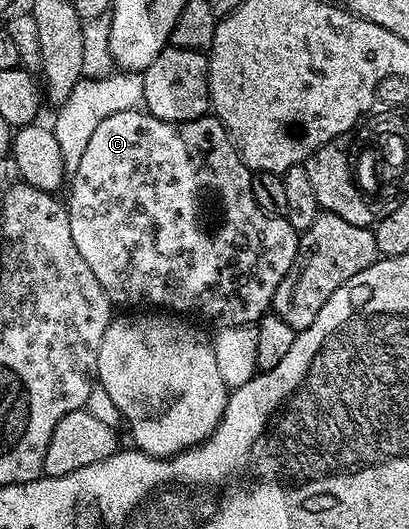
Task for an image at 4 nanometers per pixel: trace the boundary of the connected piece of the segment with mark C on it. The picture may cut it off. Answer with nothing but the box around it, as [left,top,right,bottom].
[66,109,300,327]

